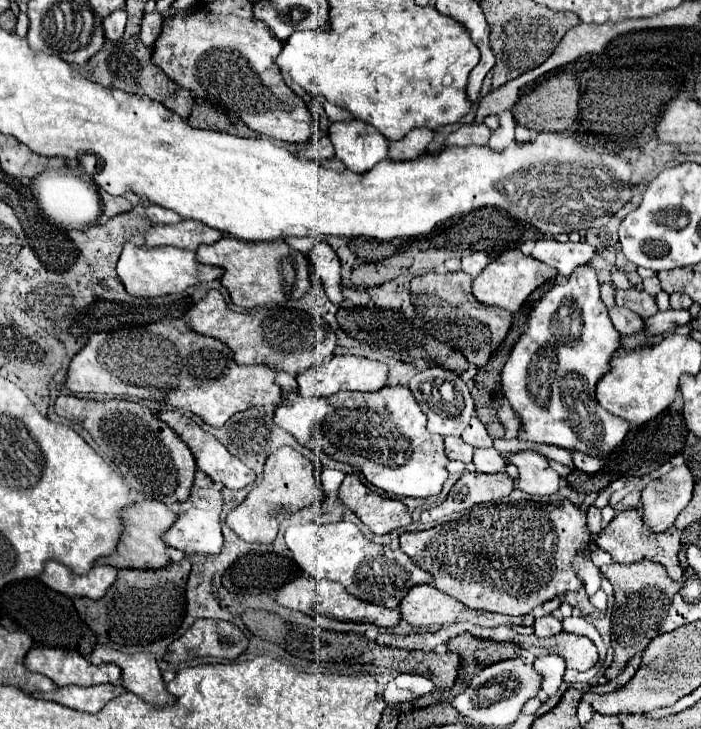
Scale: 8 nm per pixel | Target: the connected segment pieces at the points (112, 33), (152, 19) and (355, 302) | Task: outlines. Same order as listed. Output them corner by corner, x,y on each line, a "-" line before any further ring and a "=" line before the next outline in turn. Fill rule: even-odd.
118,9
114,13
110,13
108,17
104,17
104,33
106,39
110,41
120,41
124,35
124,25
126,25
126,11
=
154,11
154,13
144,15
144,19
142,19
142,29
140,29
140,39
142,39
142,43
148,45
148,47
152,47
154,41
156,41
156,37
160,35
160,29
162,29
162,17
160,17
160,13
=
342,287
342,294
345,300
355,307
366,307
370,303
370,297
364,289

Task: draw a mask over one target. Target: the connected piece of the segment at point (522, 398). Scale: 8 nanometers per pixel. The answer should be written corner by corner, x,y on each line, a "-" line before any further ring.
590,265
578,267
564,283
554,285
532,309
524,335
516,341
504,369
502,369
502,393
510,401
514,413
522,421
518,439
554,445
568,451
580,451
584,455
600,457
600,453
612,453
620,447
630,431
630,423
612,417
596,401
596,383
610,369
610,359
620,347
620,333
608,319
606,305
600,299
596,271

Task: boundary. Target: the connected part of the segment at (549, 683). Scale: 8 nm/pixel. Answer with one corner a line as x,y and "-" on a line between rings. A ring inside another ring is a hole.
544,655
544,657
536,657
534,661
534,669
538,671
538,675
542,677
542,691
546,691
550,697
556,695
560,683
562,683
562,675
564,675
564,661
558,655

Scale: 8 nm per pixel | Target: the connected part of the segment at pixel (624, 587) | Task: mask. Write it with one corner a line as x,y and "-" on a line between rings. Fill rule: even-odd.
610,563
600,567
602,575
612,583
614,587
614,609
612,609
612,649
614,649
614,661
604,671
606,679
614,679
622,673
626,661
640,653
646,643
662,633
664,619
668,617
668,607
672,603
674,593
678,593
680,585
670,581
666,575
666,569
658,563
632,563
632,565
620,565

